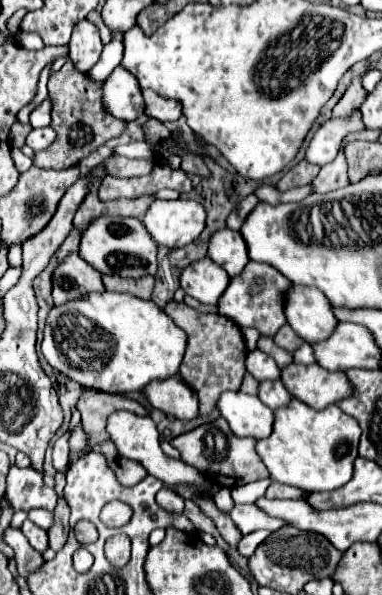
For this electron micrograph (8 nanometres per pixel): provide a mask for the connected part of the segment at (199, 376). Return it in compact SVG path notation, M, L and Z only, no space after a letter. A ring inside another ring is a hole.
M169 301L163 309L171 319L187 333L187 353L181 363L181 377L183 381L197 393L199 397L199 415L207 417L225 391L237 391L241 387L245 375L245 357L247 347L241 335L241 329L223 315L207 315L191 309L185 303Z

